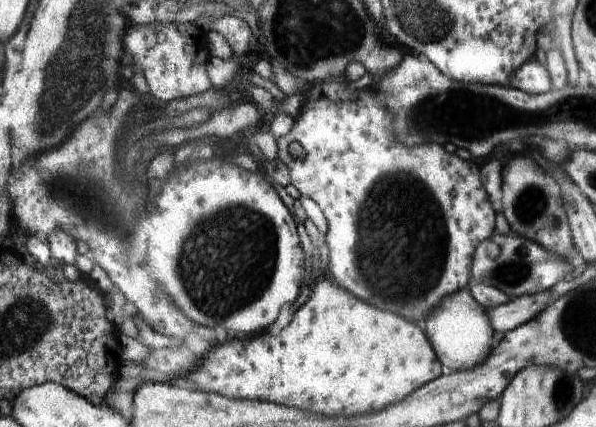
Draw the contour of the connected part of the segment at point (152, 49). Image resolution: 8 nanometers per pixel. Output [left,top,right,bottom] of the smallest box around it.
[124,22,212,101]

